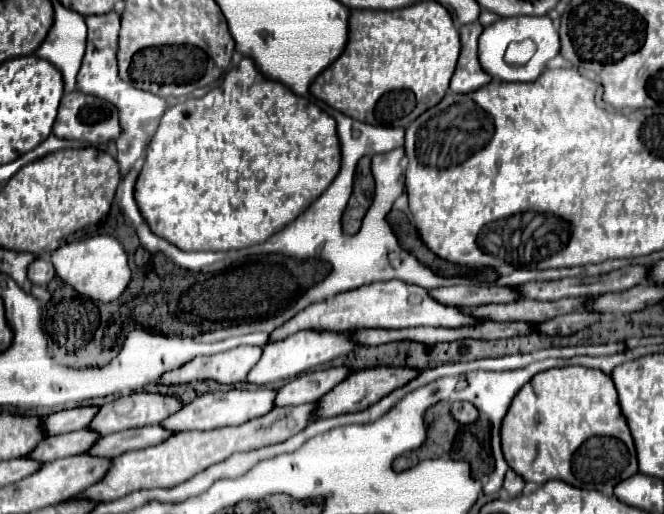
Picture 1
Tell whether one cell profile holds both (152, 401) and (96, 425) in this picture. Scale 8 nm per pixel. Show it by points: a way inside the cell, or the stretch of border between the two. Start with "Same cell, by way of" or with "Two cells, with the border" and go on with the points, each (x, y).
Same cell, by way of (108, 425)

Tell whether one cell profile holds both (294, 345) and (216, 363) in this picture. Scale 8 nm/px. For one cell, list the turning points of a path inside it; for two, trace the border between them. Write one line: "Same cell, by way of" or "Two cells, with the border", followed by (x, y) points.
Two cells, with the border (246, 384), (247, 374), (251, 371), (251, 368), (253, 368), (253, 366), (255, 366), (255, 364), (257, 364), (257, 362), (261, 359), (262, 348)

